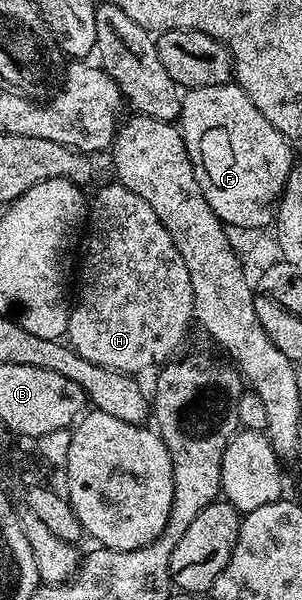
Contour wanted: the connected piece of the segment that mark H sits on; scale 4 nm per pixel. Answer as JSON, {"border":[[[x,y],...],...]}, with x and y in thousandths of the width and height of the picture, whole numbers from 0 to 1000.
{"border":[[[394,305],[371,307],[325,318],[288,355],[295,397],[268,428],[255,502],[248,495],[228,517],[222,573],[305,608],[467,625],[477,615],[530,610],[583,590],[573,587],[609,565],[626,535],[632,542],[642,533],[632,458],[619,458],[619,438],[606,438],[606,425],[593,425],[579,405],[566,405],[553,378],[526,372],[526,358],[513,358],[513,352],[500,352],[447,318]]]}

